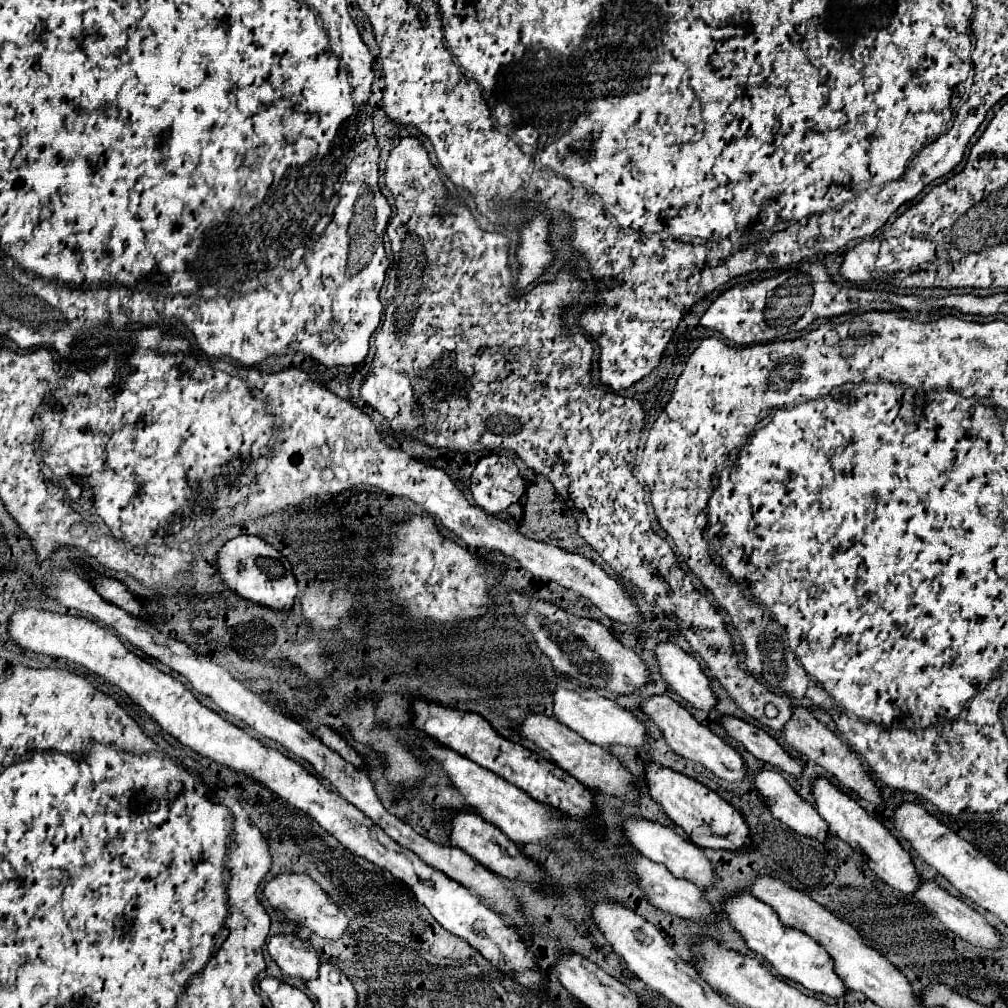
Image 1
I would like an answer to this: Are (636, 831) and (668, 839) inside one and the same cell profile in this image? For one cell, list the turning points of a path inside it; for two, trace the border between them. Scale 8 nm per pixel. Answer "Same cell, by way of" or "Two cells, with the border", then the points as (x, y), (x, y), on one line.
Same cell, by way of (652, 839)

